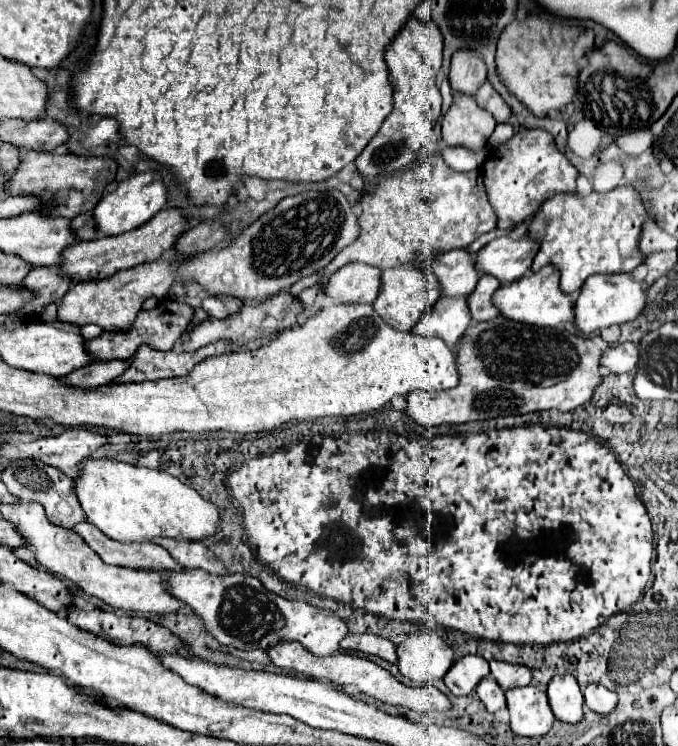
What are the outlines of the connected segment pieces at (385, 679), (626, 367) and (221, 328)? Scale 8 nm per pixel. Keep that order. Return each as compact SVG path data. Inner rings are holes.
M281 642L273 648L269 648L267 652L269 652L271 662L279 668L293 670L297 674L305 674L307 678L313 678L313 680L335 682L339 686L357 686L359 692L363 692L367 696L373 696L373 698L377 698L385 704L403 706L403 708L409 708L409 710L415 710L415 712L431 712L431 710L435 710L435 704L437 704L437 710L447 710L449 708L449 698L443 692L435 690L433 686L429 686L429 684L425 684L423 688L405 686L395 676L391 676L385 668L381 668L375 662L371 662L367 658L361 658L361 656L353 656L353 654L347 654L347 652L337 652L337 654L325 656L325 658L319 658L297 642Z
M623 342L619 346L611 346L603 352L601 368L605 368L611 374L621 374L621 372L635 374L637 358L639 358L639 352L637 352L635 344Z
M281 292L281 294L277 294L273 298L267 298L267 300L259 302L259 304L245 304L245 306L241 306L239 312L231 314L225 320L215 320L215 318L205 320L203 324L199 324L199 326L195 326L191 330L189 342L183 344L183 350L193 352L193 350L203 348L203 346L207 346L211 342L217 342L221 338L229 338L233 344L243 346L243 344L249 344L249 342L255 342L257 338L261 338L259 332L273 332L273 330L283 332L283 330L295 326L297 318L303 314L303 310L305 308L303 308L303 304L301 304L301 300L297 296L291 296L291 292L287 292L287 294Z

